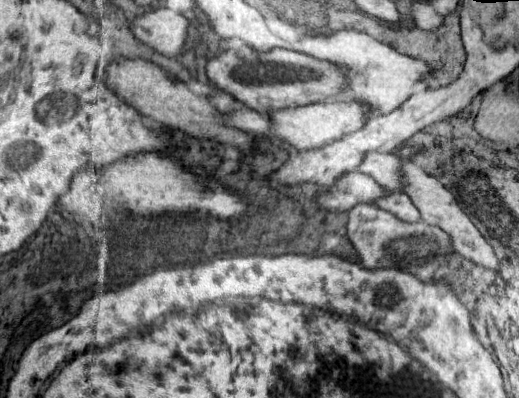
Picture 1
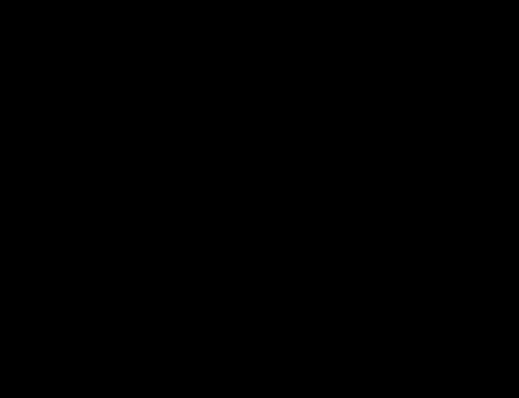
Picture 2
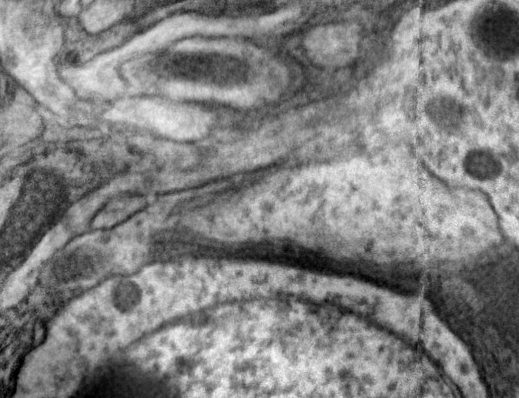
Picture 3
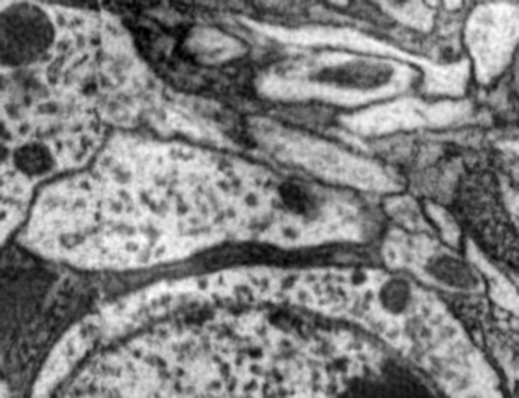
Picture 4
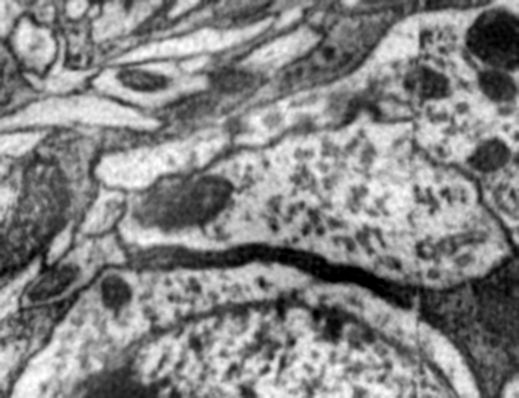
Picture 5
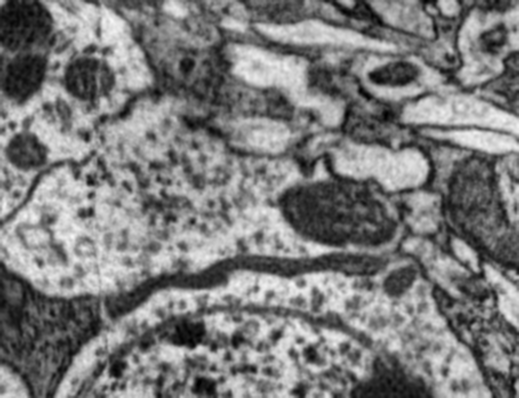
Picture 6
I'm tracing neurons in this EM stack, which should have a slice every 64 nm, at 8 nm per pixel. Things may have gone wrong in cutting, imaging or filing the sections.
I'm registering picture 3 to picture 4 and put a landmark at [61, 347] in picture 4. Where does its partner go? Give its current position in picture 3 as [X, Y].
[456, 349]

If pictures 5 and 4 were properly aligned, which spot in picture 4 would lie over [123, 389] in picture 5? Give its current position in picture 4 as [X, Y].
[391, 388]

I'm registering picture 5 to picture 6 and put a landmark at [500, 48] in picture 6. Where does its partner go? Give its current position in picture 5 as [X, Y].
[24, 48]

